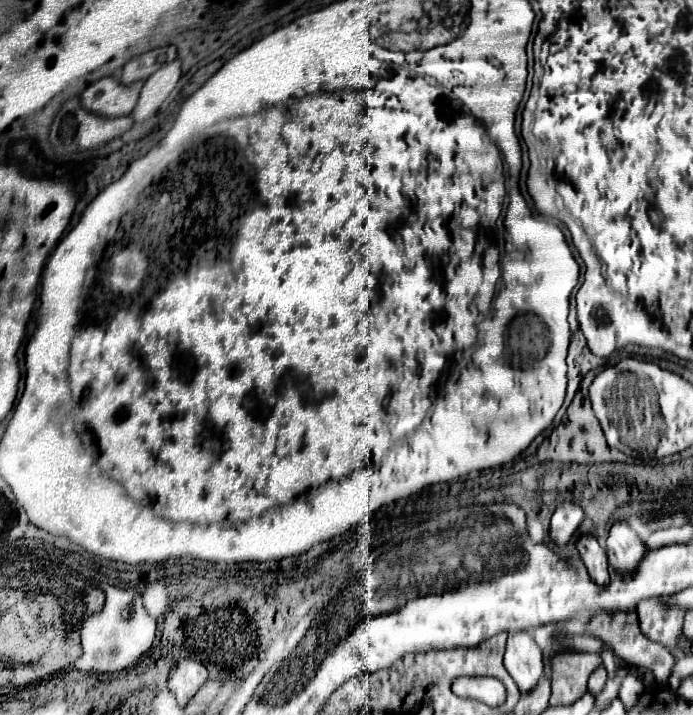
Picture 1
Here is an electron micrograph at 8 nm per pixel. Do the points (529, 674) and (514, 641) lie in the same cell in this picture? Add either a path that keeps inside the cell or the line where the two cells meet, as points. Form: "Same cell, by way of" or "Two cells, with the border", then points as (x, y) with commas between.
Same cell, by way of (523, 667), (521, 659)

